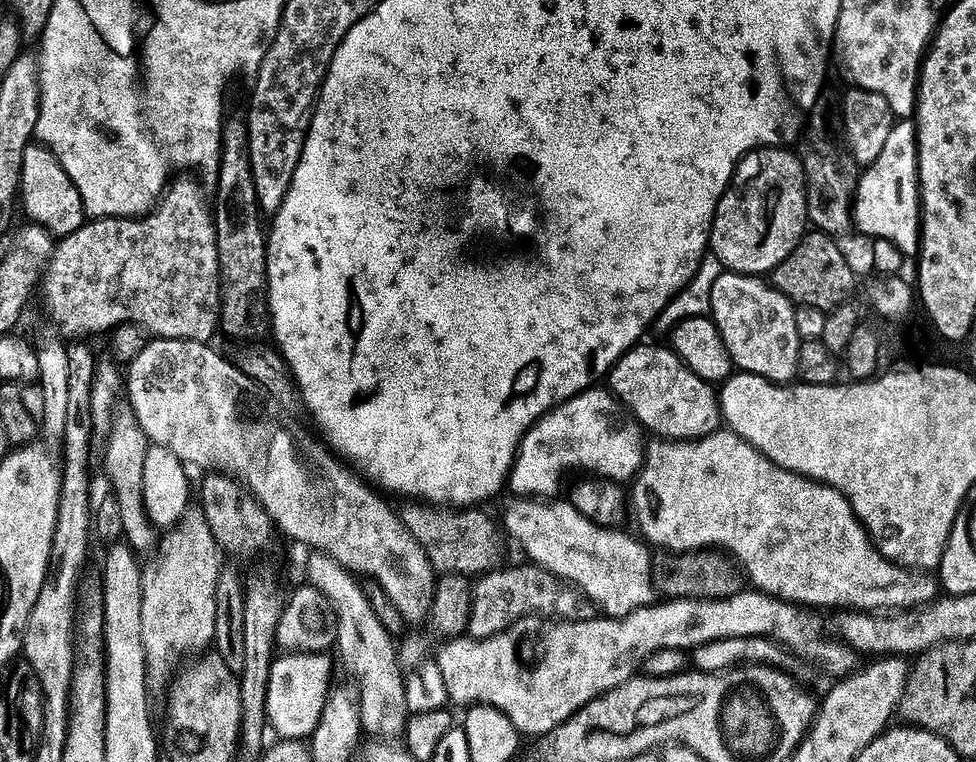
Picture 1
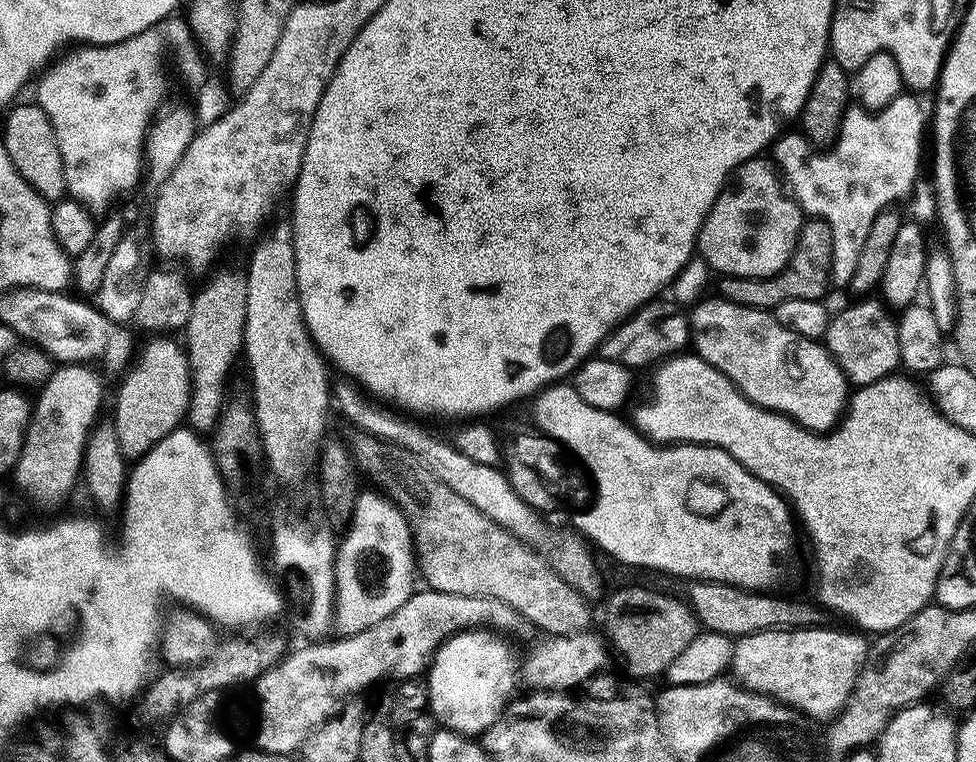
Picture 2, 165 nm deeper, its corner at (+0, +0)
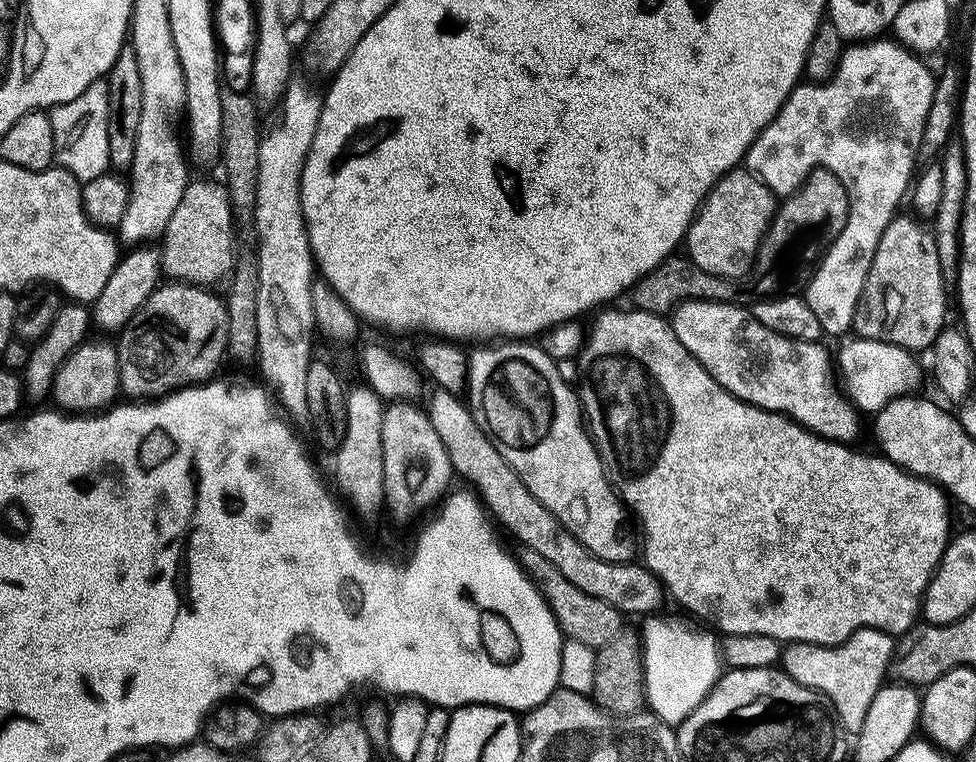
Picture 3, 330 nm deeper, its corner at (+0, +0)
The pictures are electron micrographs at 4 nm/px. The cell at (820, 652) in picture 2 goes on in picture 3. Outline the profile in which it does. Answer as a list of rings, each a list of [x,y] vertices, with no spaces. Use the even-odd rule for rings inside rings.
[[[862,628],[845,644],[836,648],[820,648],[816,644],[793,644],[783,653],[782,668],[802,686],[813,688],[815,692],[823,694],[831,702],[844,730],[854,734],[864,728],[866,714],[884,686],[884,678],[888,676],[892,657],[895,655],[895,645],[895,637],[889,633],[878,631],[876,628]]]

